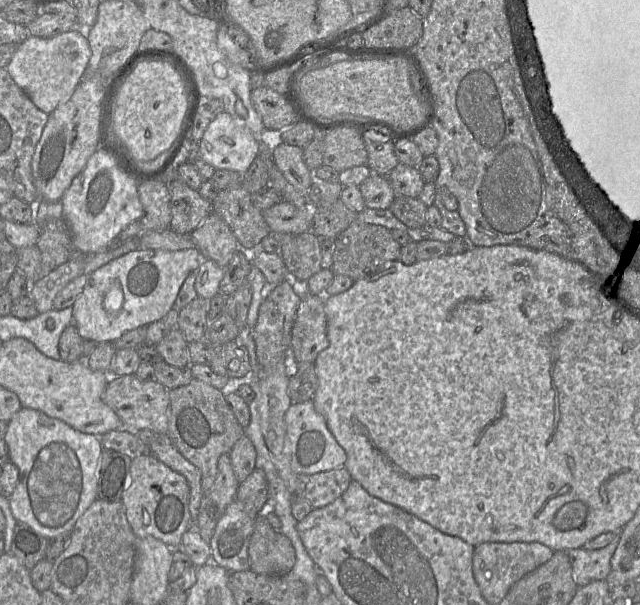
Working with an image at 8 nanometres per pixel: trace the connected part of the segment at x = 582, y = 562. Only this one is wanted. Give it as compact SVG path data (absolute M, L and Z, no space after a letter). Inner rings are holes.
M620 533L607 546L588 550L586 548L565 550L572 565L572 575L578 587L605 580L611 570L611 557L620 541Z

